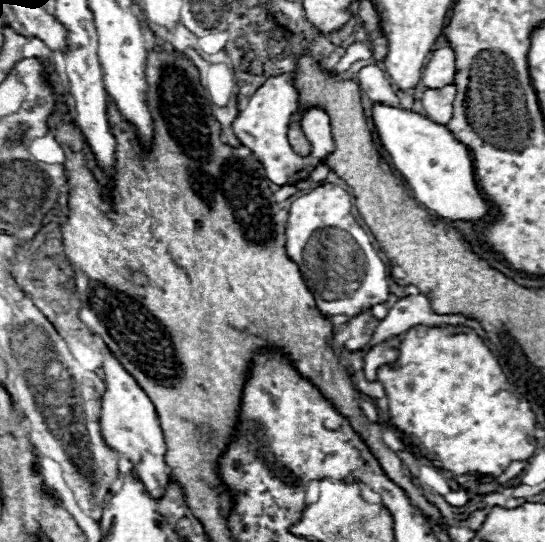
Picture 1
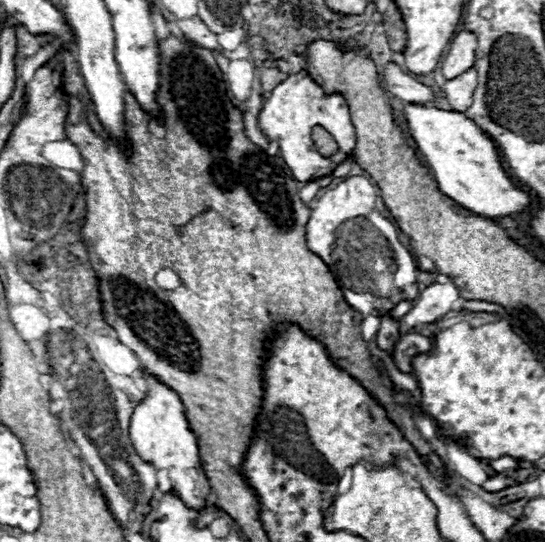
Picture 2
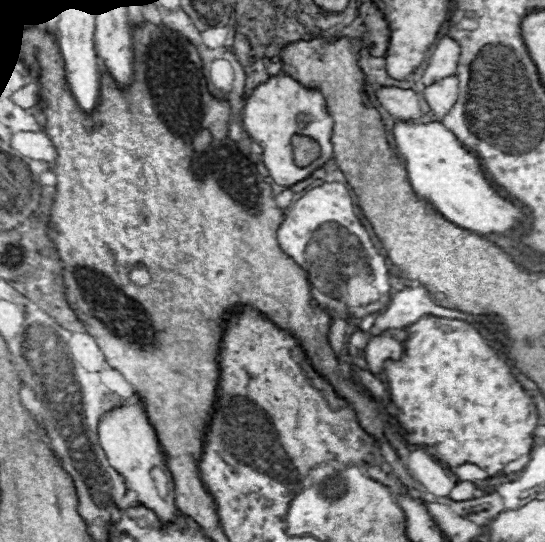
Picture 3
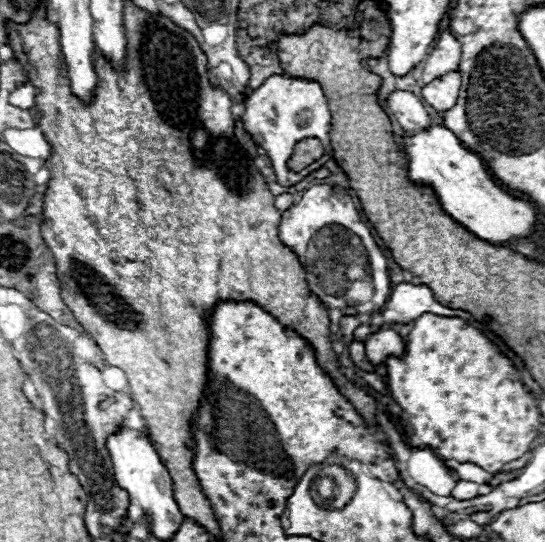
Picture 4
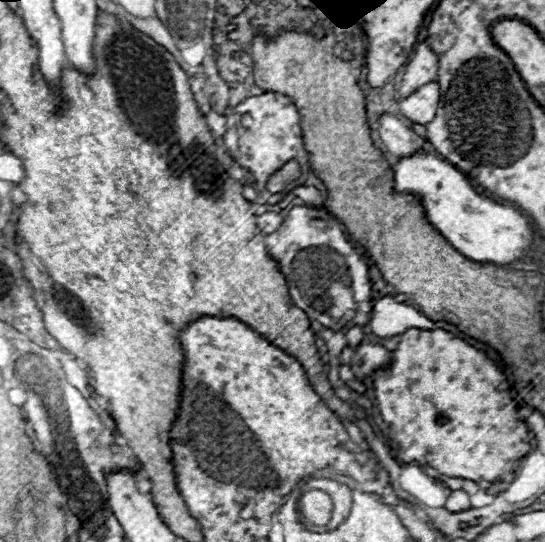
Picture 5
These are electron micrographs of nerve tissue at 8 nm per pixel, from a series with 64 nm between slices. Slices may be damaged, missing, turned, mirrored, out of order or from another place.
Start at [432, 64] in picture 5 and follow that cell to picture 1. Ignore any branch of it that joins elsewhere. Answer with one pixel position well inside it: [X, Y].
[440, 72]

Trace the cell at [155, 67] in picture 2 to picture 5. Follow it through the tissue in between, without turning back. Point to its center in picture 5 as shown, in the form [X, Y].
[75, 1]

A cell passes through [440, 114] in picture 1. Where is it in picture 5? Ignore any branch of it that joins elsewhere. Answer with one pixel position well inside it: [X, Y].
[421, 108]

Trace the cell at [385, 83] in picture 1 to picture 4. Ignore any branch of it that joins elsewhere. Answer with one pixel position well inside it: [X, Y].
[409, 110]

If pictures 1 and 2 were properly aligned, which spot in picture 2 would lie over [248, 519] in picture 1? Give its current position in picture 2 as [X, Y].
[285, 517]

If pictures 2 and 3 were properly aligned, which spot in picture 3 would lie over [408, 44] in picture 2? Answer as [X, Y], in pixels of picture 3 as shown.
[390, 52]

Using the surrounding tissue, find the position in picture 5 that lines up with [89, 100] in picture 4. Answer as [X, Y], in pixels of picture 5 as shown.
[67, 126]

